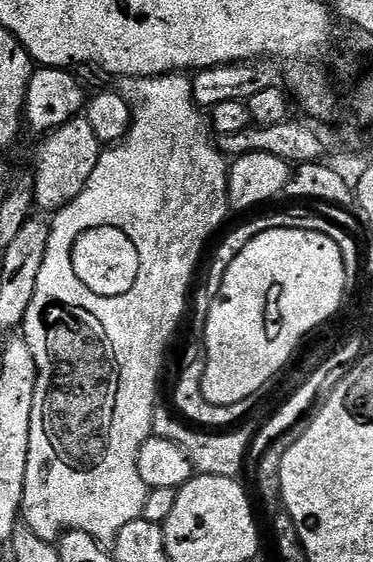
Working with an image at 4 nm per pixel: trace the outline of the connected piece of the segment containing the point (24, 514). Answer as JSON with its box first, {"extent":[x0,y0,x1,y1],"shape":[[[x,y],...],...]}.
{"extent":[20,73,230,543],"shape":[[[181,73],[163,74],[157,78],[122,78],[120,92],[130,104],[132,117],[130,128],[121,142],[103,149],[98,156],[96,168],[86,187],[70,204],[53,215],[50,226],[48,248],[44,252],[44,264],[40,264],[40,276],[36,276],[36,292],[32,292],[32,304],[28,304],[26,318],[20,327],[28,348],[32,350],[32,360],[36,360],[36,392],[32,400],[32,420],[30,421],[30,443],[28,444],[28,472],[24,476],[24,496],[22,497],[21,521],[48,543],[57,543],[68,530],[88,532],[97,542],[113,543],[120,528],[132,520],[142,517],[144,500],[148,488],[140,480],[138,453],[154,429],[154,408],[158,398],[158,373],[162,370],[162,357],[170,337],[182,322],[186,310],[186,297],[190,294],[190,281],[194,269],[202,258],[206,241],[214,230],[223,229],[222,221],[228,215],[228,176],[230,168],[227,155],[218,149],[211,135],[198,130],[199,107],[194,104],[191,79]]]}

